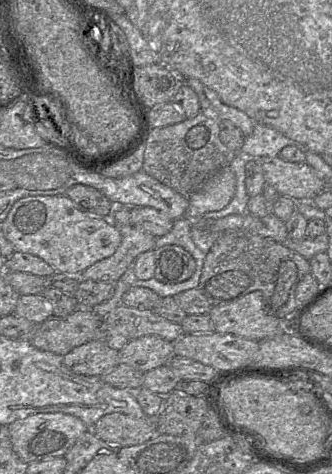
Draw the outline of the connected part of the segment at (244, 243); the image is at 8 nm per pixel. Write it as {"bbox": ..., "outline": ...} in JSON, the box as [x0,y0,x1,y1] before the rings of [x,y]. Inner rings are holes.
{"bbox":[197,229,309,321],"outline":[[[240,229],[226,231],[214,242],[205,255],[197,288],[212,306],[228,303],[253,291],[260,291],[264,311],[286,321],[298,305],[297,284],[309,272],[309,260],[299,253],[282,243]]]}

